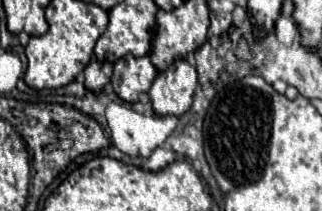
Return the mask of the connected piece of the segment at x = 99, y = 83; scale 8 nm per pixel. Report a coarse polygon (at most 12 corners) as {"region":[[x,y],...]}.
{"region":[[91,59],[85,87],[99,93],[109,83],[113,63]]}

